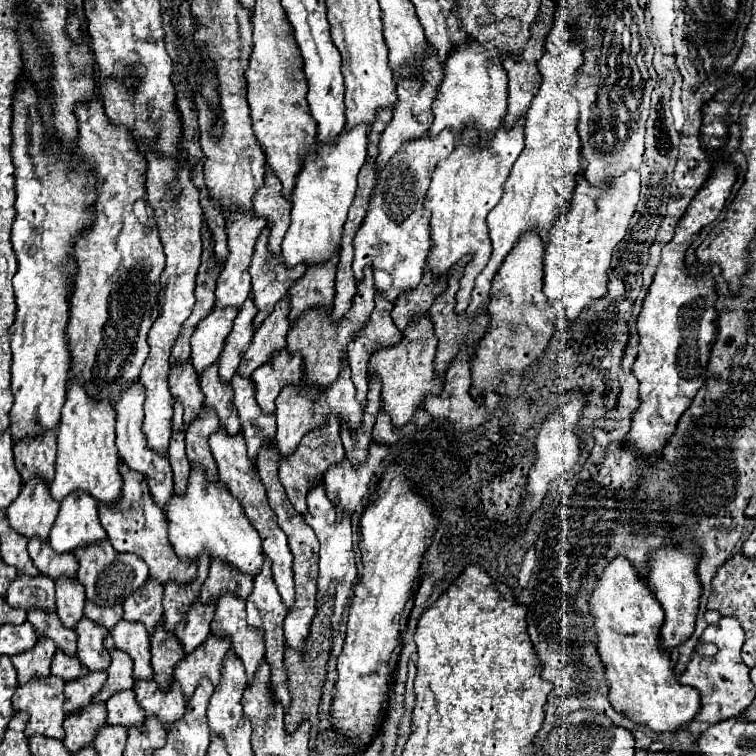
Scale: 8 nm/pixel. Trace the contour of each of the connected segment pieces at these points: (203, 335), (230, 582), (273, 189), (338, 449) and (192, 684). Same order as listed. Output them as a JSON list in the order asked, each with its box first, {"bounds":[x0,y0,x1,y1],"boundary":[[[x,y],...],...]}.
[{"bounds":[192,307,238,373],"boundary":[[[214,307],[208,317],[204,317],[192,335],[192,365],[202,373],[208,365],[216,363],[228,333],[232,331],[232,321],[238,309],[234,307]]]},{"bounds":[200,559,254,603],"boundary":[[[212,559],[210,573],[208,573],[208,577],[200,589],[200,601],[208,603],[210,599],[216,599],[226,591],[232,591],[238,597],[246,599],[252,591],[252,585],[254,585],[252,575],[240,573],[238,569],[232,569],[230,565]]]},{"bounds":[252,167,290,255],"boundary":[[[268,167],[264,173],[264,185],[256,191],[256,195],[252,197],[252,203],[254,203],[256,215],[264,217],[266,221],[272,221],[268,249],[272,255],[278,255],[280,243],[290,225],[290,201],[282,195],[282,183],[276,179],[276,175]]]},{"bounds":[278,413,344,513],"boundary":[[[330,413],[326,423],[328,425],[324,425],[324,427],[308,431],[302,437],[300,445],[296,447],[296,451],[290,453],[288,457],[284,457],[282,463],[280,463],[280,473],[278,473],[280,481],[286,489],[290,503],[294,505],[294,509],[298,513],[304,513],[304,509],[306,509],[306,495],[308,495],[308,489],[310,489],[310,479],[322,479],[328,465],[344,459],[344,447],[342,447],[342,441],[340,441],[340,419],[336,417],[336,413]]]},{"bounds":[174,633,230,699],"boundary":[[[210,633],[208,639],[198,649],[194,649],[192,653],[188,653],[184,659],[176,663],[174,679],[182,685],[186,699],[192,697],[200,677],[210,677],[214,685],[220,683],[222,659],[228,649],[230,649],[228,637],[218,637]]]}]

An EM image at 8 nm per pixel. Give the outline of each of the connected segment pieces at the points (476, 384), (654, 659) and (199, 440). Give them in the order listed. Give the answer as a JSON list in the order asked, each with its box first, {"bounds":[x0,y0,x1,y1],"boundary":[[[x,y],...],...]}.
[{"bounds":[472,231,556,399],"boundary":[[[536,231],[524,233],[492,279],[488,301],[490,325],[482,341],[476,345],[472,361],[474,399],[482,399],[486,389],[492,391],[492,385],[500,385],[500,377],[508,369],[524,371],[534,365],[554,333],[556,313],[542,293],[542,251],[542,237]]]},{"bounds":[588,557,700,733],"boundary":[[[616,557],[604,567],[594,591],[588,595],[588,607],[594,617],[594,645],[604,665],[612,707],[636,723],[646,723],[654,733],[678,731],[684,723],[690,723],[700,709],[700,693],[680,685],[674,677],[670,655],[660,649],[662,605],[626,557]]]},{"bounds":[186,405,220,481],"boundary":[[[202,405],[202,411],[198,415],[198,419],[194,419],[188,427],[186,427],[186,453],[190,463],[198,463],[202,467],[206,467],[208,479],[216,481],[218,477],[218,469],[216,469],[216,461],[212,457],[212,451],[208,447],[208,437],[210,433],[214,433],[216,429],[220,429],[220,421],[216,417],[216,411],[210,407]]]}]

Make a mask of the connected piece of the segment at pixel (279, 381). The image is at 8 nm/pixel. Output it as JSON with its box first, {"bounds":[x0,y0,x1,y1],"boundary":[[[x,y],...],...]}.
{"bounds":[252,349,302,413],"boundary":[[[280,349],[272,353],[272,359],[260,365],[252,379],[256,383],[256,401],[264,413],[274,413],[274,399],[288,383],[300,383],[302,379],[302,355]]]}

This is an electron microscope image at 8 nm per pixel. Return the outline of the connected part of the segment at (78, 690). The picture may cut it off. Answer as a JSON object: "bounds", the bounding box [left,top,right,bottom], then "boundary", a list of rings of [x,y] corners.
{"bounds":[64,671,106,713],"boundary":[[[90,671],[86,677],[68,681],[64,687],[64,695],[66,695],[64,711],[72,713],[82,705],[88,705],[92,701],[92,695],[100,691],[104,681],[106,681],[106,671]]]}

